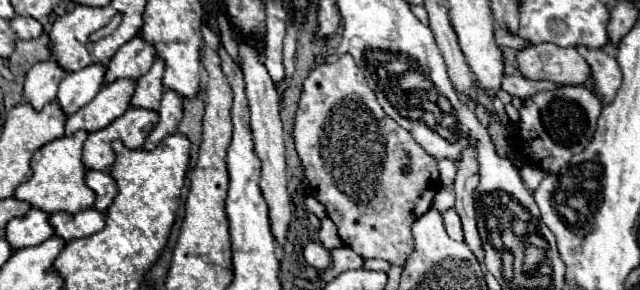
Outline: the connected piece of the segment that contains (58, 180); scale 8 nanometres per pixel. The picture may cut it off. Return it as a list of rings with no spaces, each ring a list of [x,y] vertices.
[[[78,130],[74,136],[62,136],[46,146],[42,146],[32,156],[32,178],[16,188],[16,198],[30,202],[34,208],[40,208],[48,214],[66,210],[66,212],[80,212],[84,208],[92,208],[92,202],[96,200],[96,194],[84,186],[84,174],[86,166],[82,164],[82,146],[88,138],[86,130]]]

